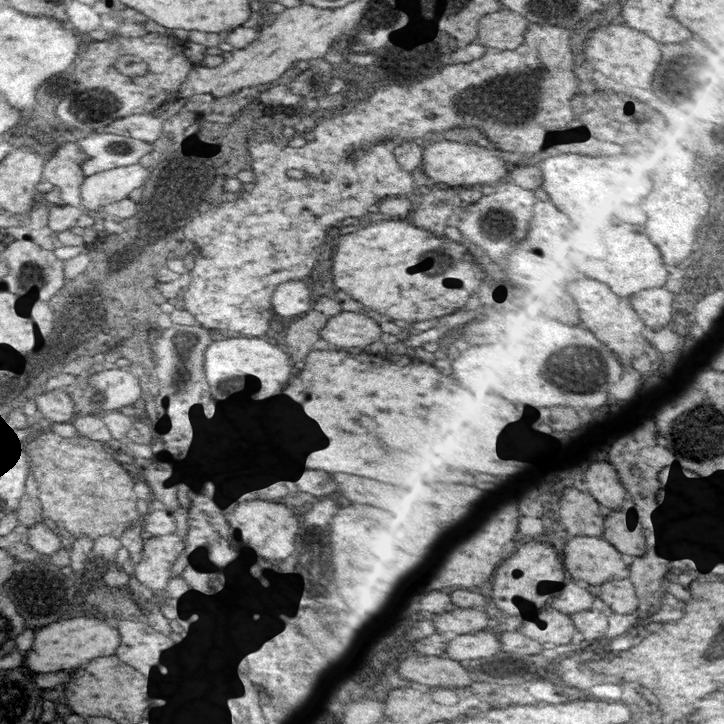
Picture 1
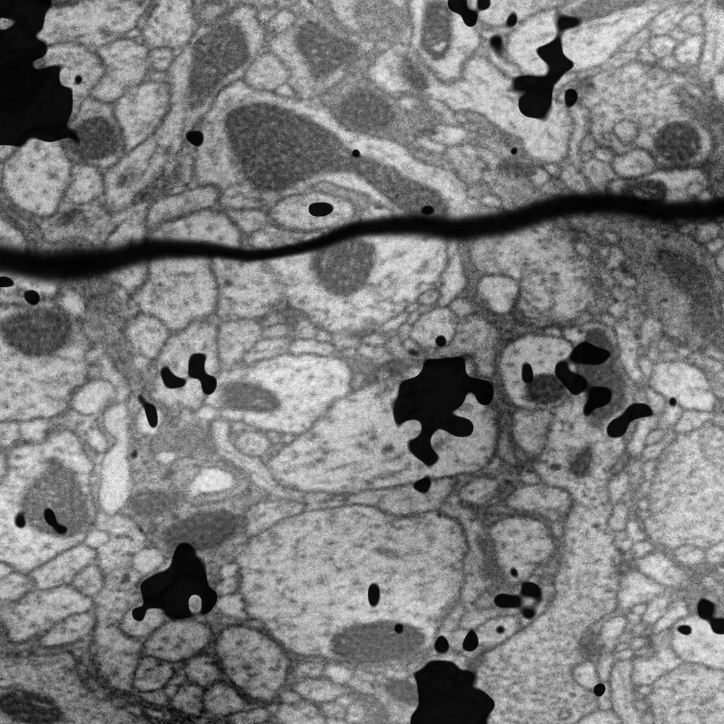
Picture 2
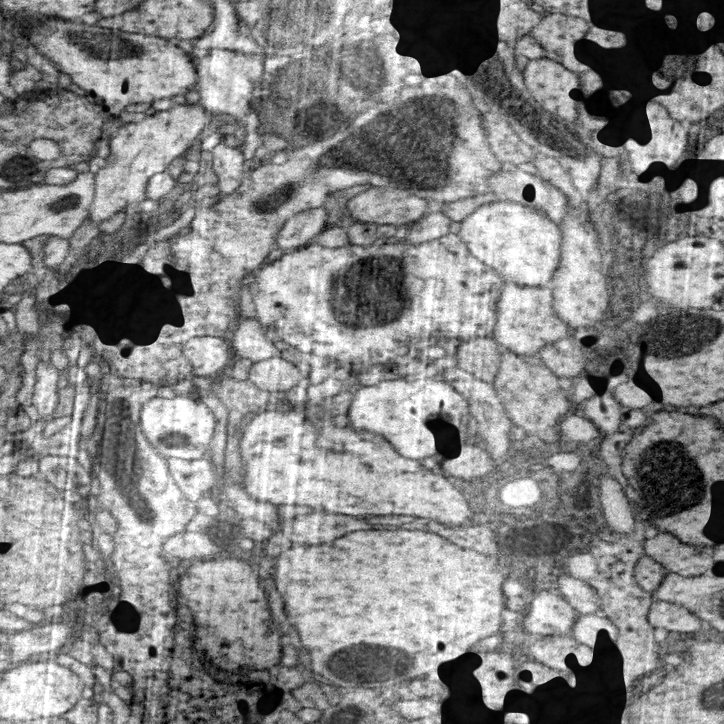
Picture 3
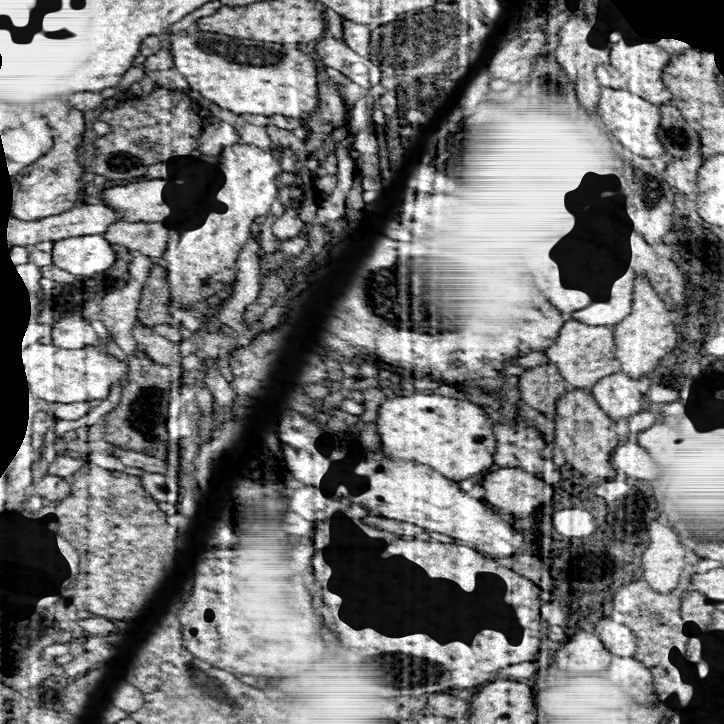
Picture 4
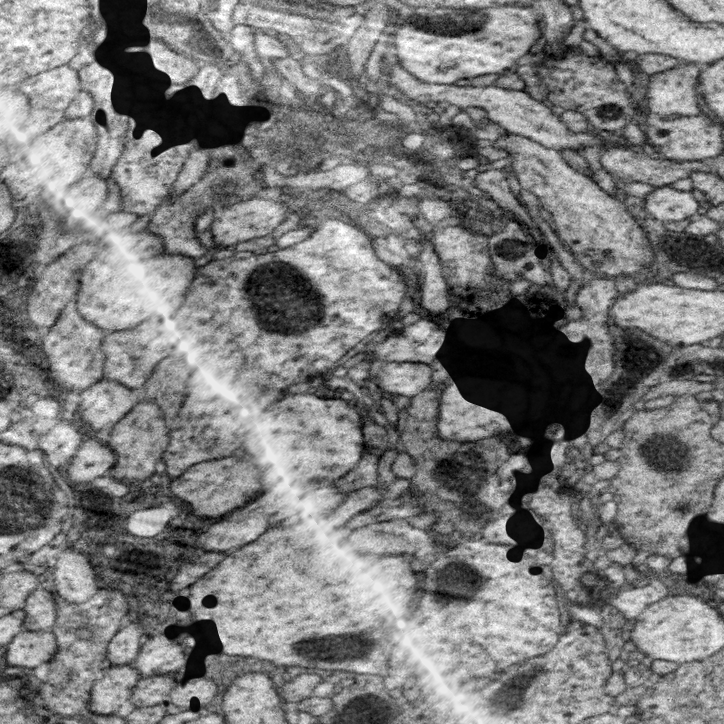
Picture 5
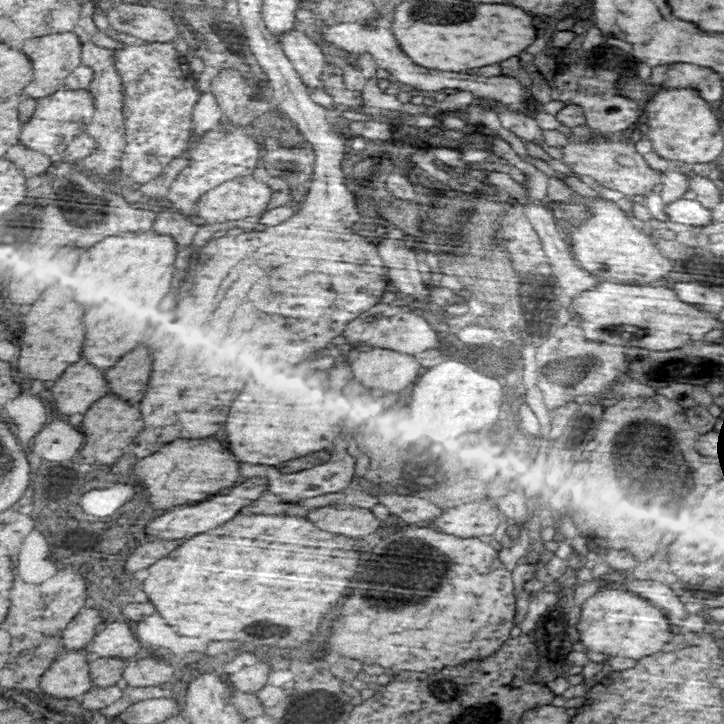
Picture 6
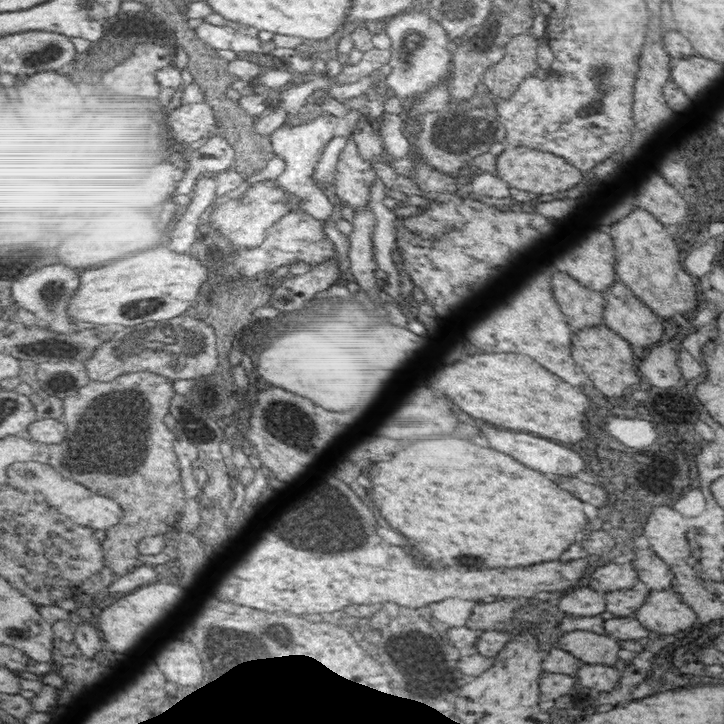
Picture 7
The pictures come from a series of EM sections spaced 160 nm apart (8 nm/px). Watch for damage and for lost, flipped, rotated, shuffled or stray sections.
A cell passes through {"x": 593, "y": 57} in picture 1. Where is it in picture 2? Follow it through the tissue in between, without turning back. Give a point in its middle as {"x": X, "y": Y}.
{"x": 139, "y": 111}

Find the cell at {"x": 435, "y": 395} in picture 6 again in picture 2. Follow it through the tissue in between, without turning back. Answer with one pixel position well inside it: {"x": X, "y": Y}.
{"x": 542, "y": 372}

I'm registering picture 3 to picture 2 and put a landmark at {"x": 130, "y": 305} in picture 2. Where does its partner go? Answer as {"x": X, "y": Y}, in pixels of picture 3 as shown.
{"x": 575, "y": 318}

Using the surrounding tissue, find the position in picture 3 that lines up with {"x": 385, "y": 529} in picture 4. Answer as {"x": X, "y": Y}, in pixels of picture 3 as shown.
{"x": 350, "y": 527}

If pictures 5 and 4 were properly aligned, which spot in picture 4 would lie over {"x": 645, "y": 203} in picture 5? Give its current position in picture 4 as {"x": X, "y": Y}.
{"x": 101, "y": 258}

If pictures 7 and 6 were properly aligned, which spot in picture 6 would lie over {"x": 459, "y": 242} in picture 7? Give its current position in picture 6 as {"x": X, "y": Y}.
{"x": 306, "y": 272}

